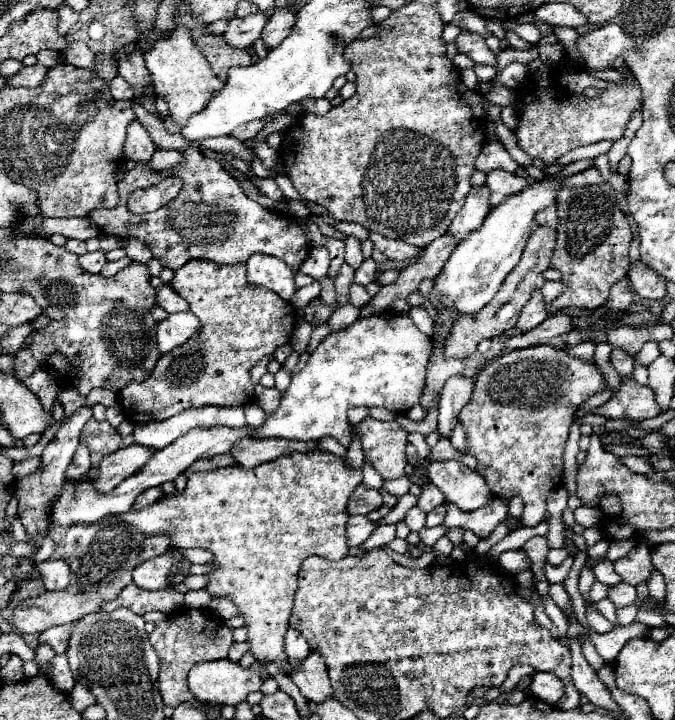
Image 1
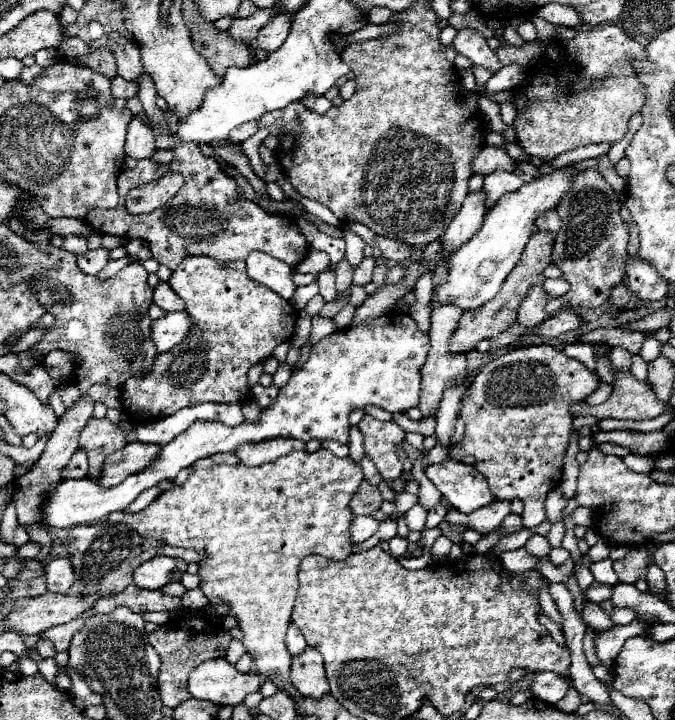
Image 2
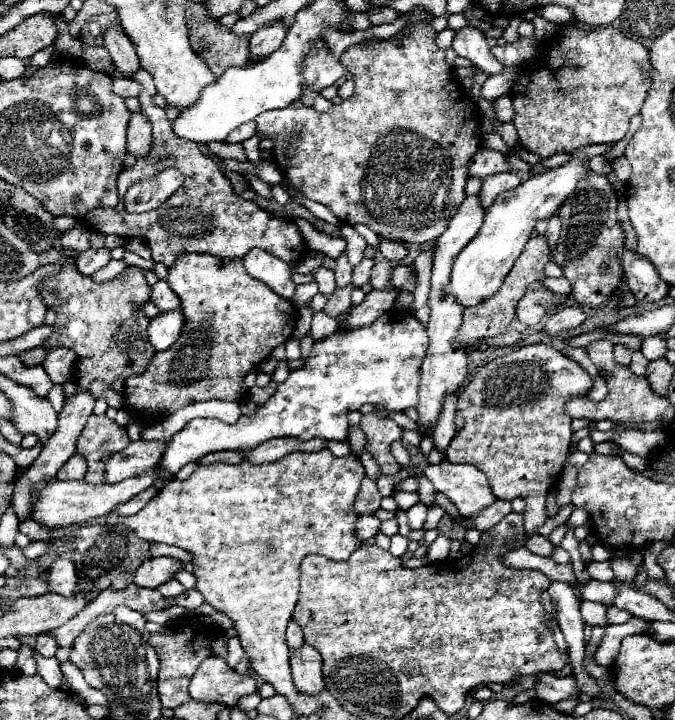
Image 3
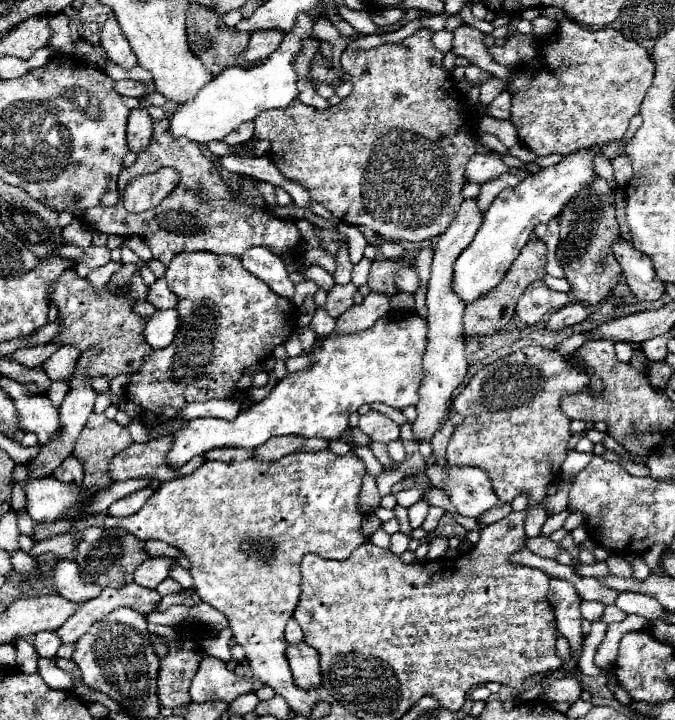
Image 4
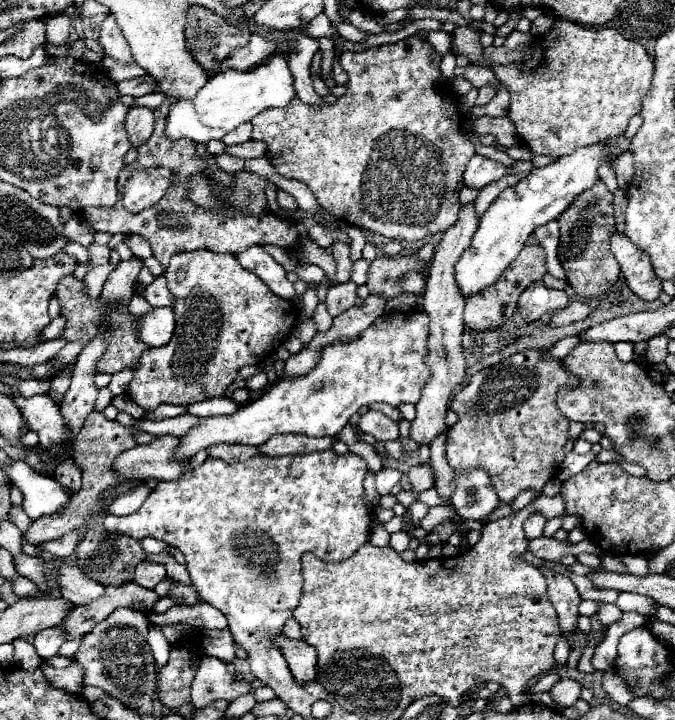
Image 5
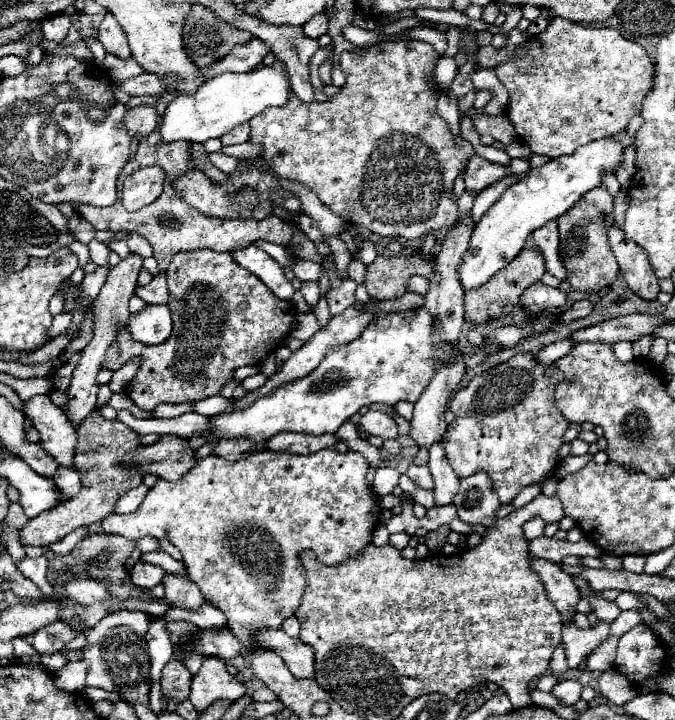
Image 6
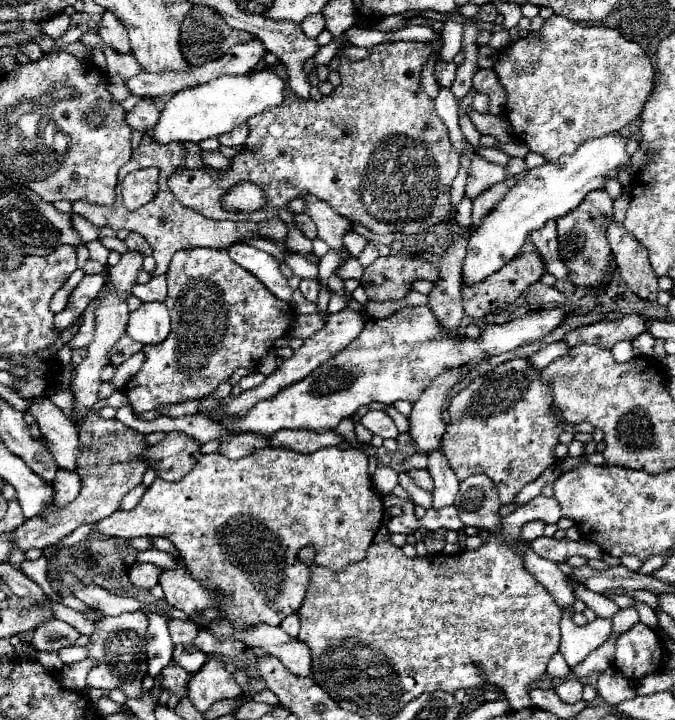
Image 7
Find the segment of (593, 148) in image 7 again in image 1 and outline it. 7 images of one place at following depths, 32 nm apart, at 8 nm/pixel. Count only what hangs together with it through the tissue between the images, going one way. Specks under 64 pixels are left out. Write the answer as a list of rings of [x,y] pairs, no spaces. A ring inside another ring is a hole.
[[[552,176],[542,182],[532,182],[524,188],[520,196],[508,196],[508,200],[488,212],[484,224],[470,232],[464,242],[456,246],[450,260],[444,264],[444,270],[436,276],[430,290],[430,302],[436,310],[456,310],[458,314],[476,314],[480,312],[498,292],[508,272],[516,266],[526,246],[526,240],[534,226],[534,216],[538,210],[556,202],[560,192],[562,178]]]

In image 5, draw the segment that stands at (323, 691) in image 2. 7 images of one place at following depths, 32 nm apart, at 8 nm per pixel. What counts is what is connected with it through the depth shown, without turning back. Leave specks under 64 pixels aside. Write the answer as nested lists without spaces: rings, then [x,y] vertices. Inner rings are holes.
[[[284,634],[276,636],[276,642],[280,644],[284,658],[292,670],[292,676],[298,684],[318,680],[318,658],[316,650],[310,644],[306,644],[304,640],[286,640]]]

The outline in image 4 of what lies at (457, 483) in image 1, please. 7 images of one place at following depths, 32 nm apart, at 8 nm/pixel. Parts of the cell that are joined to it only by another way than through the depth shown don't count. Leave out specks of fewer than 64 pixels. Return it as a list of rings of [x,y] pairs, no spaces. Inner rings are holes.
[[[446,464],[440,468],[428,466],[426,474],[434,488],[448,492],[448,498],[462,516],[478,518],[498,502],[486,472],[480,468],[458,468]]]

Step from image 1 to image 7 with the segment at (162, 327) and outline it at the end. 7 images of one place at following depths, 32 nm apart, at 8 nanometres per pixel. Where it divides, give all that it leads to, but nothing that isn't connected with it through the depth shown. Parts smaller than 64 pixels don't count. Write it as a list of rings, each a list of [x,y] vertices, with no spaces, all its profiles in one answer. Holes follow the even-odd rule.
[[[142,304],[130,312],[128,330],[132,340],[142,344],[160,344],[170,334],[170,314],[166,304]]]

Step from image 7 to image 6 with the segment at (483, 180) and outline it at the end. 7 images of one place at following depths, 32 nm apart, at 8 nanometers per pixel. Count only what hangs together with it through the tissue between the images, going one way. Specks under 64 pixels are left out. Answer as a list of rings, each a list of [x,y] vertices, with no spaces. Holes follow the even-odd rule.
[[[478,154],[472,156],[472,160],[466,166],[464,172],[464,182],[466,182],[466,190],[470,192],[480,192],[484,186],[494,184],[498,180],[502,180],[506,176],[506,168],[502,168],[500,164],[494,164]]]

